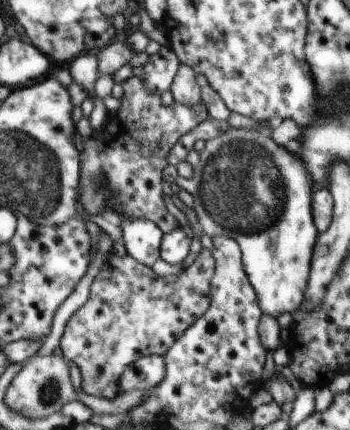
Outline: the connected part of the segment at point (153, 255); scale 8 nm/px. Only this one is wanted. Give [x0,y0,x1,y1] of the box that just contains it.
[118,219,163,267]

